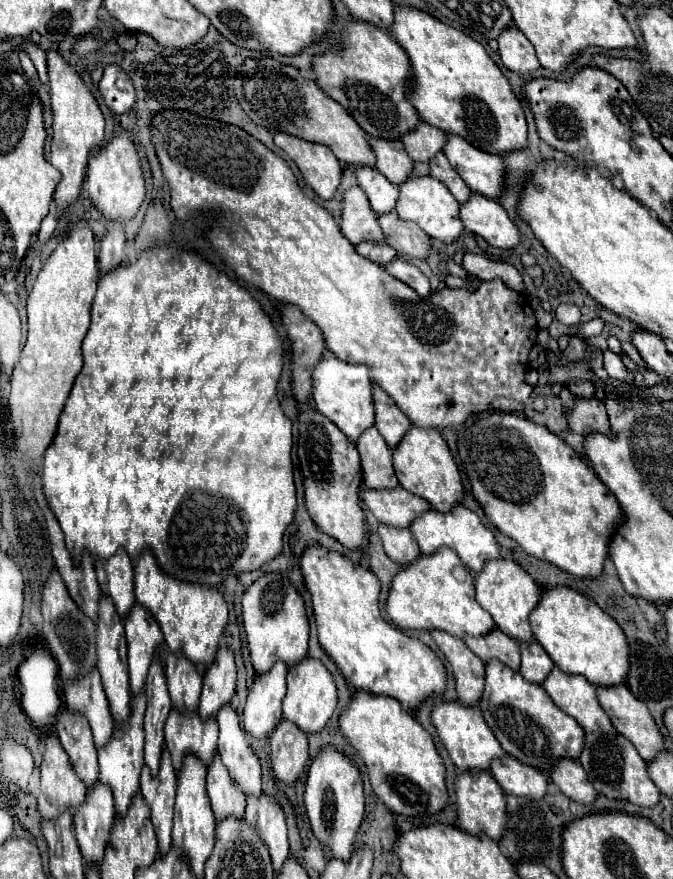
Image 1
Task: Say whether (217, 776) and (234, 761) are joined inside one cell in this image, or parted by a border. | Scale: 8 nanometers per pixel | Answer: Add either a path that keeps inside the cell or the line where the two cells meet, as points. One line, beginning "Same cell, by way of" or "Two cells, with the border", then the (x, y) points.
Two cells, with the border (217, 753), (219, 754), (221, 763), (226, 767), (226, 770), (228, 771), (228, 774), (230, 775), (232, 782), (244, 793), (244, 796), (247, 797)

